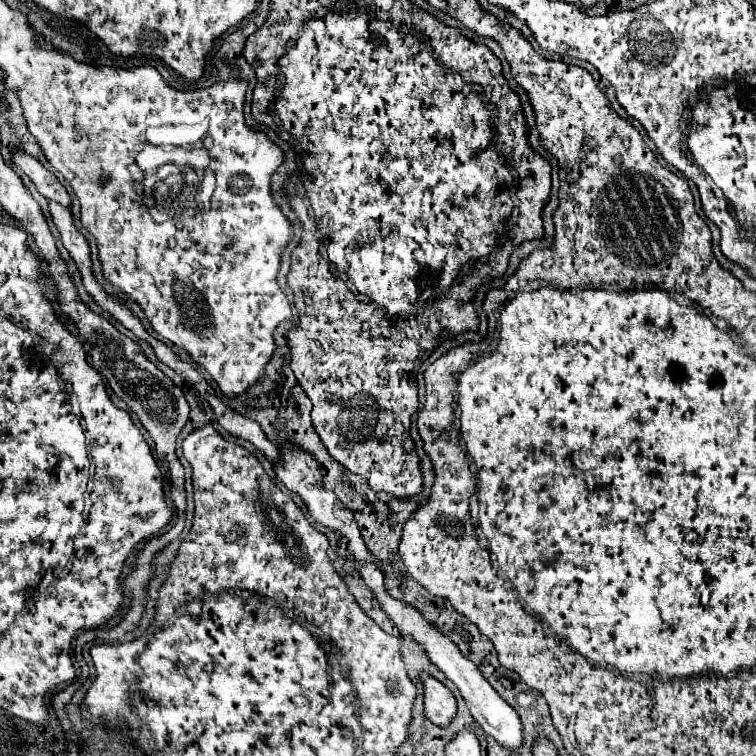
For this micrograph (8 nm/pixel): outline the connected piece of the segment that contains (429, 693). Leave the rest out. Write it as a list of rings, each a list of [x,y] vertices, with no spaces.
[[[421,672],[419,680],[423,684],[425,716],[433,724],[445,728],[455,718],[455,712],[457,712],[457,704],[455,704],[453,694],[449,692],[449,688],[445,688],[439,680],[435,680],[427,672]]]

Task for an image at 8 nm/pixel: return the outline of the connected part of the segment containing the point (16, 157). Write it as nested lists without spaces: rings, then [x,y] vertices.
[[[13,152],[13,162],[17,168],[21,168],[31,182],[37,186],[37,190],[51,202],[59,202],[61,206],[71,208],[71,196],[67,194],[65,186],[59,182],[59,178],[49,172],[37,158],[25,154],[25,152]]]

